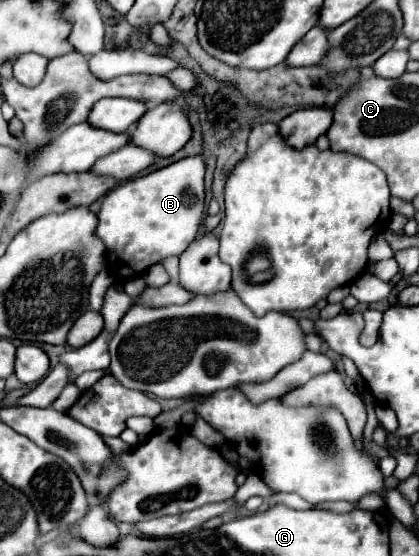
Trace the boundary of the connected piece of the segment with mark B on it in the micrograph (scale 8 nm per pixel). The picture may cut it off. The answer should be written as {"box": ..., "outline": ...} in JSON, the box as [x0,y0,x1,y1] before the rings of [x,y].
{"box":[96,155,204,279],"outline":[[[200,155],[184,157],[148,175],[128,179],[104,195],[96,235],[108,251],[110,271],[118,279],[134,277],[170,255],[180,255],[194,241],[204,219],[204,171]]]}

